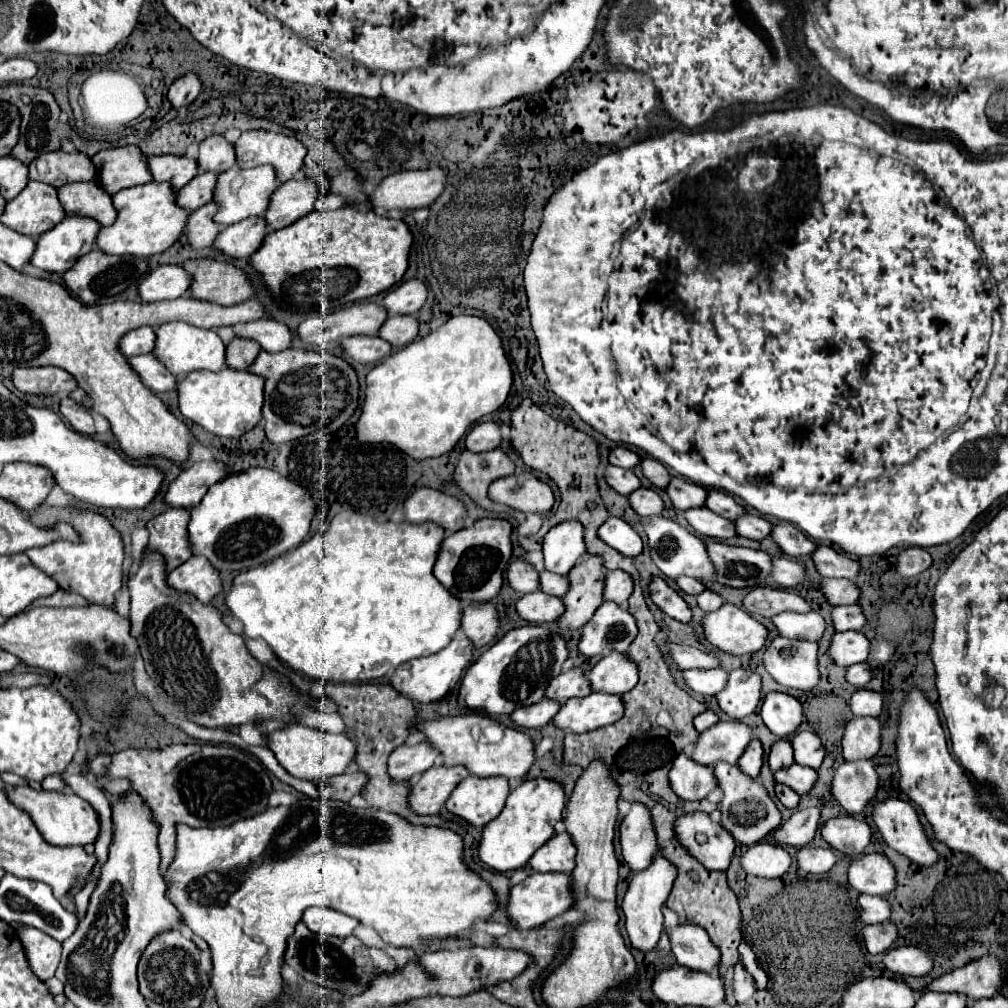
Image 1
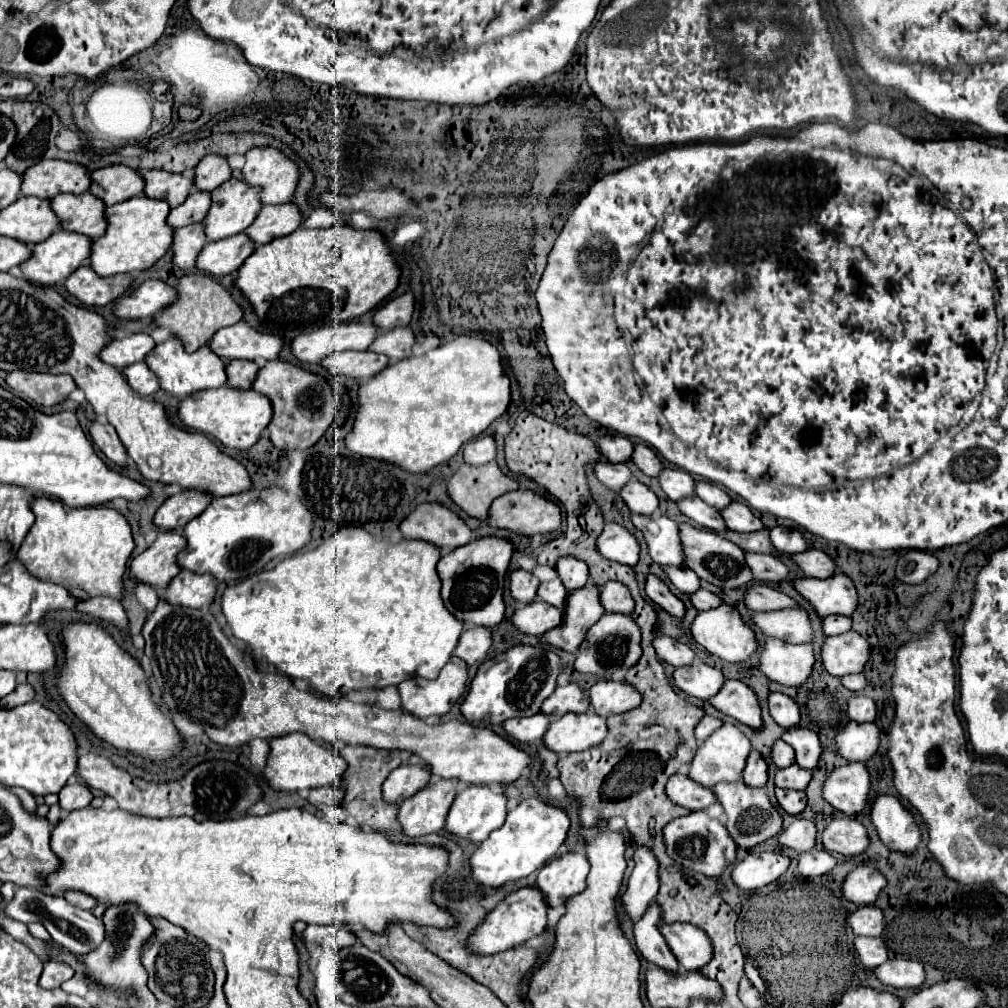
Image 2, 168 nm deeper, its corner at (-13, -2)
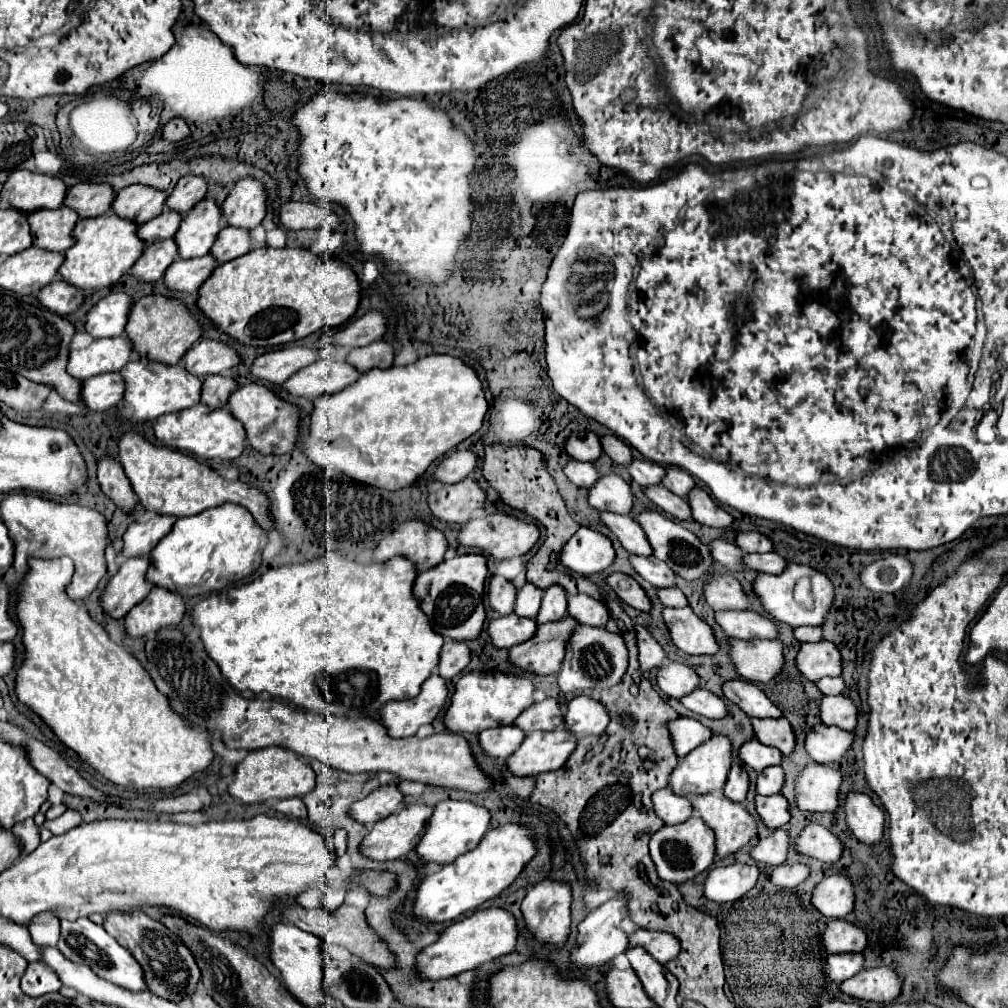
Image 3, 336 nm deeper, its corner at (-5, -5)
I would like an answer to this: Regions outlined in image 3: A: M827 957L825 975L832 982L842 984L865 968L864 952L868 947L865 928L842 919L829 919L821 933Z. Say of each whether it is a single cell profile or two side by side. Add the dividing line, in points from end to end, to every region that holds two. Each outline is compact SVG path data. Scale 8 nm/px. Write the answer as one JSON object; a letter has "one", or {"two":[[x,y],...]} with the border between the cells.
{"A":{"two":[[863,952],[834,952],[827,954]]}}

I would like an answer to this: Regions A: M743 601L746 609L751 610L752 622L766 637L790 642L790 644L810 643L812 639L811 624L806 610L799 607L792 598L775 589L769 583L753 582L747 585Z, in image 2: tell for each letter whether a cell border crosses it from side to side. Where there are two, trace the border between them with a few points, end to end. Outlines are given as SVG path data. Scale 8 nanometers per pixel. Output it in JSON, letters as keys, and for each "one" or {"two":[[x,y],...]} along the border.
{"A":{"two":[[797,606],[770,611],[754,611],[752,613]]}}

